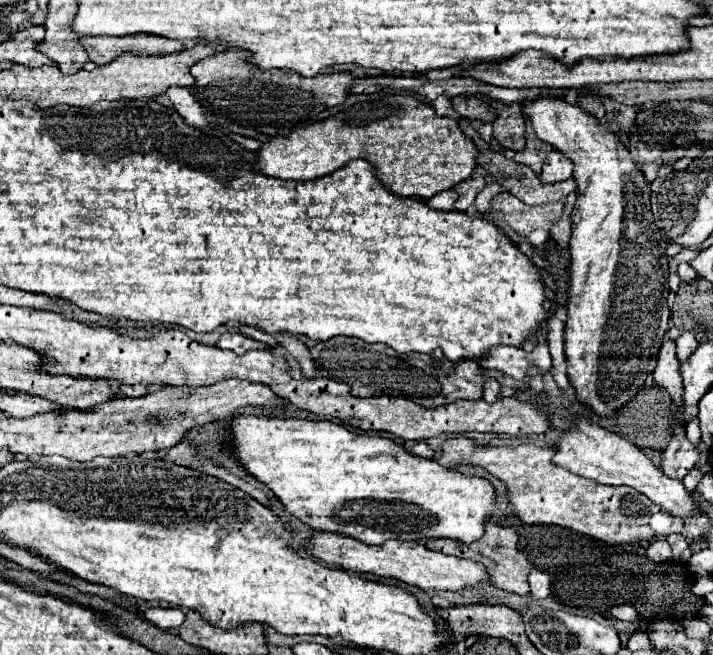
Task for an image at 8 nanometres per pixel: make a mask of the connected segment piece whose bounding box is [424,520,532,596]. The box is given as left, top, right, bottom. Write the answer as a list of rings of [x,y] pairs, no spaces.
[[[492,520],[486,522],[484,526],[484,536],[478,538],[478,542],[472,542],[472,544],[462,544],[462,542],[454,542],[452,538],[432,538],[430,542],[424,542],[426,546],[430,546],[430,550],[438,550],[442,554],[450,554],[450,556],[456,556],[456,558],[468,558],[468,560],[474,560],[474,562],[480,562],[486,566],[486,572],[490,574],[490,584],[494,588],[500,588],[500,590],[506,590],[506,592],[512,592],[512,594],[528,594],[530,592],[530,586],[528,586],[528,574],[532,570],[532,566],[528,564],[526,556],[518,550],[518,532],[510,526],[500,526]]]

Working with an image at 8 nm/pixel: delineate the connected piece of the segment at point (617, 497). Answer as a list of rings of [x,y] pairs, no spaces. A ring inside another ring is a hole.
[[[464,436],[450,438],[440,446],[440,450],[436,450],[436,460],[444,468],[458,470],[460,466],[480,466],[500,478],[506,486],[508,502],[514,506],[514,512],[524,524],[554,524],[608,544],[630,544],[652,536],[682,534],[682,520],[674,518],[646,496],[628,486],[602,486],[594,480],[576,476],[560,466],[554,466],[552,456],[552,448],[540,448],[534,444],[520,444],[514,448],[480,446]]]

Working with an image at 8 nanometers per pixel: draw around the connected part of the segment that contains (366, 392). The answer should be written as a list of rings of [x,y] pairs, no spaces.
[[[334,336],[326,342],[318,342],[310,348],[316,370],[322,378],[334,378],[346,382],[350,392],[358,398],[368,396],[402,396],[420,406],[440,406],[454,400],[478,400],[482,394],[482,368],[472,360],[452,362],[444,354],[398,354],[386,344],[368,344],[358,338]]]

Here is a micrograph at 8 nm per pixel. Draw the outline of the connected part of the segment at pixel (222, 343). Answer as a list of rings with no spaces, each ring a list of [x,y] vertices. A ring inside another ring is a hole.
[[[226,332],[226,334],[222,334],[216,346],[218,348],[230,348],[236,354],[244,354],[250,348],[266,348],[264,344],[260,344],[256,340],[250,340],[250,338],[242,336],[242,334],[238,334],[238,332]]]

